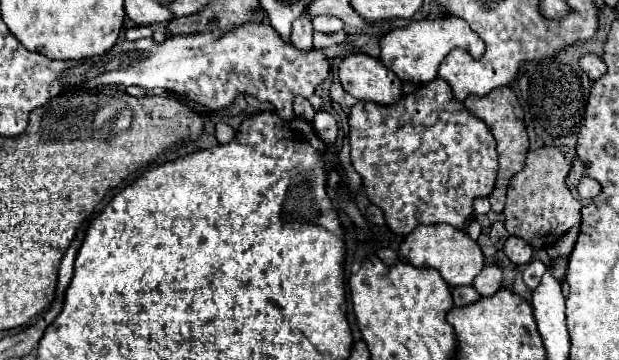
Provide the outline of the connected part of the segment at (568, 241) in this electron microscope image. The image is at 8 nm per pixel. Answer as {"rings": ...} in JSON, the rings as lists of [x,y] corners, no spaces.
{"rings":[[[573,226],[571,230],[567,230],[567,234],[563,234],[563,238],[559,238],[559,242],[555,242],[553,246],[547,248],[547,254],[551,258],[557,258],[557,256],[569,256],[575,242],[577,242],[577,234],[579,234],[579,226]]]}

